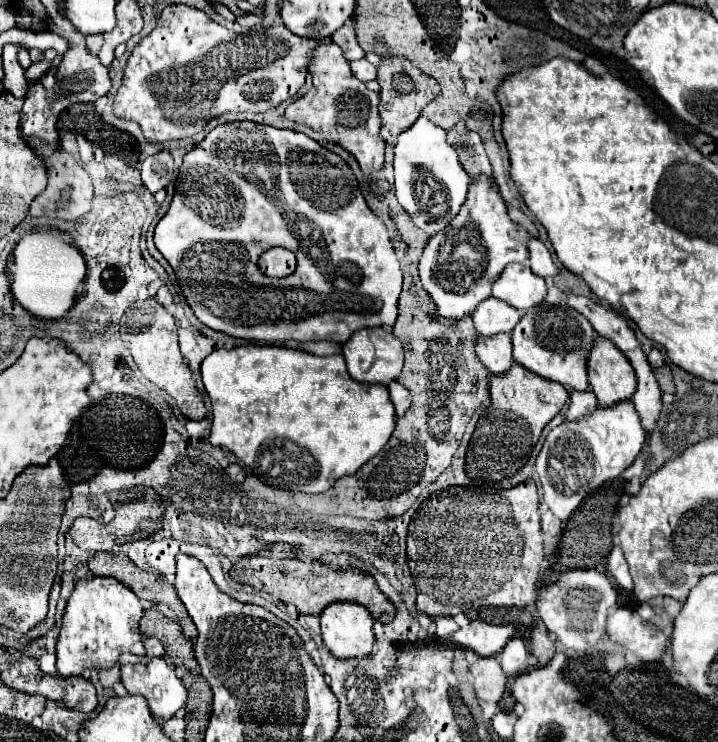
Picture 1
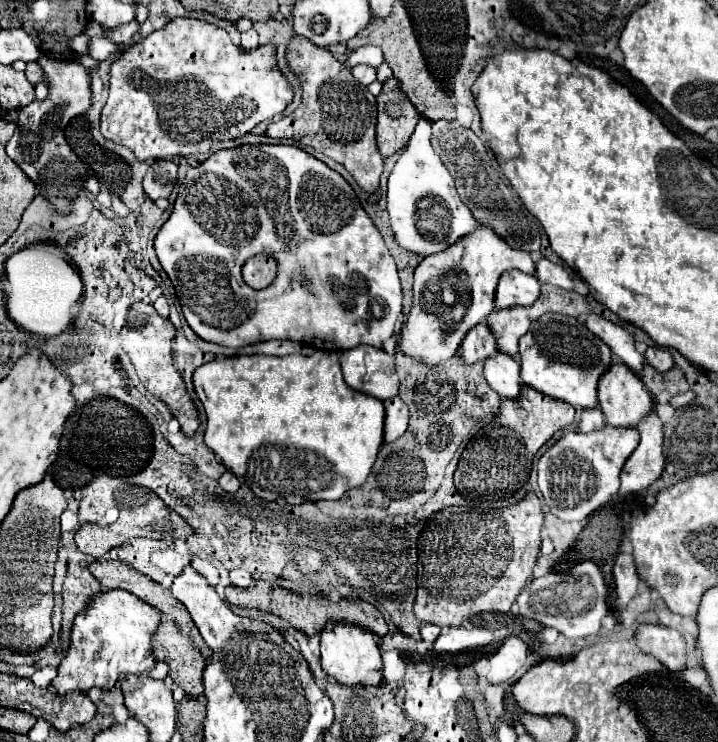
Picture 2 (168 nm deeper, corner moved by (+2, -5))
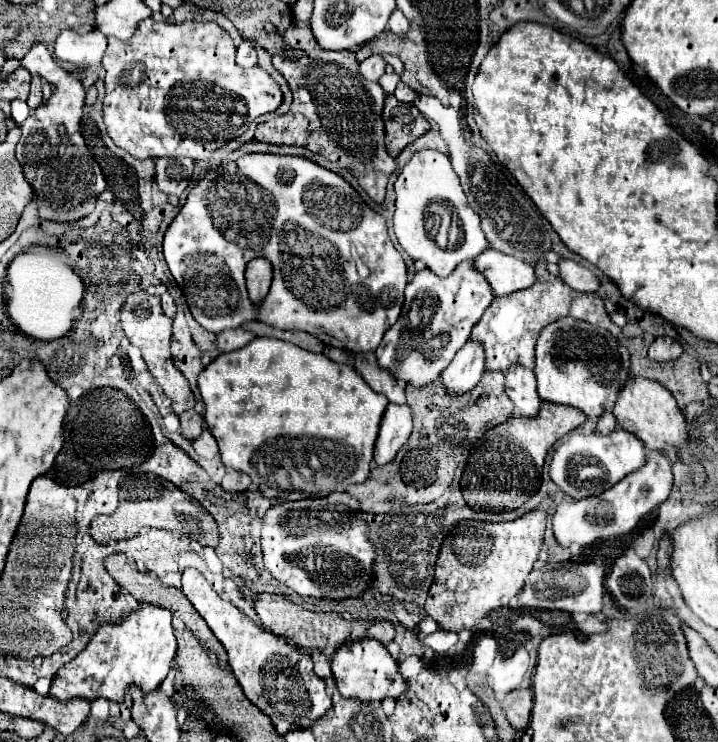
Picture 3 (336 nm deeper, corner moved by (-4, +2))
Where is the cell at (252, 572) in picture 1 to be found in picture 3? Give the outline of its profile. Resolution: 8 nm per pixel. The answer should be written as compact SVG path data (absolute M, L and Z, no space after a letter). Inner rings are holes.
M260 593L256 595L254 609L266 629L270 629L276 635L284 635L290 643L298 645L306 653L318 649L324 655L332 657L332 653L346 641L358 641L364 637L374 637L380 643L388 643L394 639L394 625L388 619L346 619L338 613L316 613L302 609L300 605L288 601L284 595L272 595L272 593Z

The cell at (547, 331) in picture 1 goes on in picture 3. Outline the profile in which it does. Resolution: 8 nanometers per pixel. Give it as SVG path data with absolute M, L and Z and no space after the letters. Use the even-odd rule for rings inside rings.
M560 317L540 331L534 375L542 401L578 407L588 417L600 417L604 411L612 411L616 395L630 375L630 355L608 331L572 317Z

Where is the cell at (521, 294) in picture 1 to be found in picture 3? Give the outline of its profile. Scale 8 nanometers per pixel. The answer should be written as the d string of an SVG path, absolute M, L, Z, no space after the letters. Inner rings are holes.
M494 249L478 255L476 267L480 273L484 273L496 297L516 293L518 289L528 289L536 283L536 273L532 265Z

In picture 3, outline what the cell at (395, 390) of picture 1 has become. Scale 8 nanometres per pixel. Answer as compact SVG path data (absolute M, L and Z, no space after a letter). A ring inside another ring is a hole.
M388 405L384 417L382 417L382 425L380 425L380 433L376 439L376 449L374 449L374 461L378 465L386 465L390 463L398 449L408 441L412 431L412 411L408 405Z

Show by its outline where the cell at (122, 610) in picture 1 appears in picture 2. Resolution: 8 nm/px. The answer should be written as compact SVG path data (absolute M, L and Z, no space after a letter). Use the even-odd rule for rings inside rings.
M126 590L102 592L94 598L94 604L74 620L72 644L58 666L58 676L52 680L52 688L58 696L72 690L88 692L90 688L112 690L120 674L148 674L156 666L152 652L152 638L160 626L160 612L136 598Z

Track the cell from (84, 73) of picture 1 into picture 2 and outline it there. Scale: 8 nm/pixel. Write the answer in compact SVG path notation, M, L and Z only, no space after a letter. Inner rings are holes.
M40 56L38 64L48 78L48 96L42 102L34 100L32 104L18 110L18 128L6 144L6 152L36 184L36 188L44 192L42 198L48 200L58 214L66 216L70 214L78 192L84 188L88 170L72 152L64 138L64 130L74 116L86 112L90 106L90 72L82 64L52 60L46 56Z

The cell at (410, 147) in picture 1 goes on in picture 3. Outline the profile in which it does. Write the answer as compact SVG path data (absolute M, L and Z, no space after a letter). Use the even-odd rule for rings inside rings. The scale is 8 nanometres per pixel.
M436 149L416 151L404 169L398 173L396 183L396 211L394 233L402 249L416 261L424 261L436 275L446 277L466 259L476 259L490 245L480 229L480 217L468 205L460 179L450 165L448 155Z

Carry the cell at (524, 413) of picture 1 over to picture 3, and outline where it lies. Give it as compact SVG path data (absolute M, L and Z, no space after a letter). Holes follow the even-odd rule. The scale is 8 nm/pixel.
M542 405L536 417L510 417L506 423L488 429L470 451L468 463L464 467L460 487L464 491L464 501L472 509L490 511L510 511L512 497L530 497L540 487L542 465L548 449L568 431L576 429L586 421L580 409L568 409L568 405Z

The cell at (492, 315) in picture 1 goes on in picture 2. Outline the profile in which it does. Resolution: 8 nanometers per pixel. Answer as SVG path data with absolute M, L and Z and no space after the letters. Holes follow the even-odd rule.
M478 324L478 328L472 328L466 334L466 340L462 342L462 348L460 348L462 362L468 366L480 360L488 360L494 354L496 354L494 336L490 336L486 324Z

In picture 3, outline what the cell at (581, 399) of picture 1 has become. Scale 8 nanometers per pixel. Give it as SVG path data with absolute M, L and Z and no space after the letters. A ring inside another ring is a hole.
M608 411L608 413L604 413L604 417L600 417L600 419L598 419L596 431L606 435L606 433L612 433L616 427L618 427L618 425L616 425L616 419L614 419L614 415Z

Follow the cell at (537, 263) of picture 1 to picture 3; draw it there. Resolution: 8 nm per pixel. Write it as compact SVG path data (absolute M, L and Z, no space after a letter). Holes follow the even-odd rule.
M560 259L558 269L560 269L560 279L568 287L576 291L596 291L598 289L598 283L600 283L598 277L590 269L574 263L572 259Z

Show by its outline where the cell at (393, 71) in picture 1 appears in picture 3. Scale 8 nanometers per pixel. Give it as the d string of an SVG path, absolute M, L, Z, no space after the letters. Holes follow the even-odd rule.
M388 95L384 105L384 127L386 127L386 145L392 149L404 149L420 135L424 135L424 121L416 117L420 113L414 105L398 101L394 95Z

